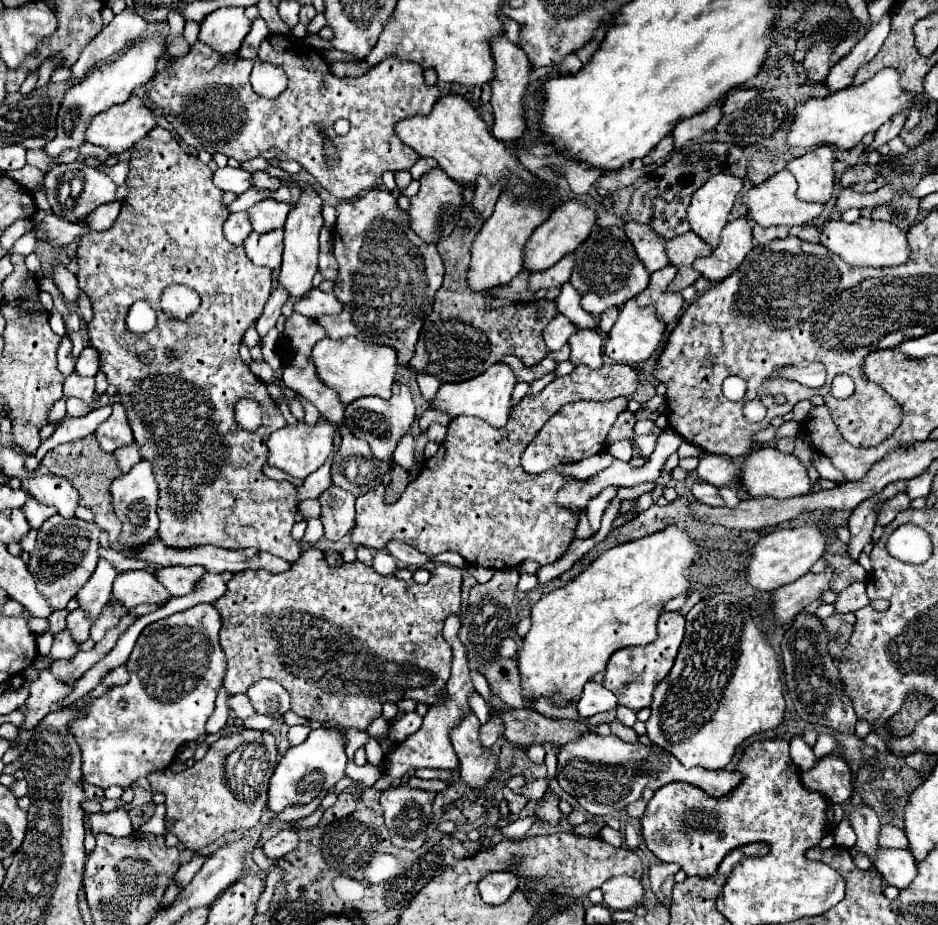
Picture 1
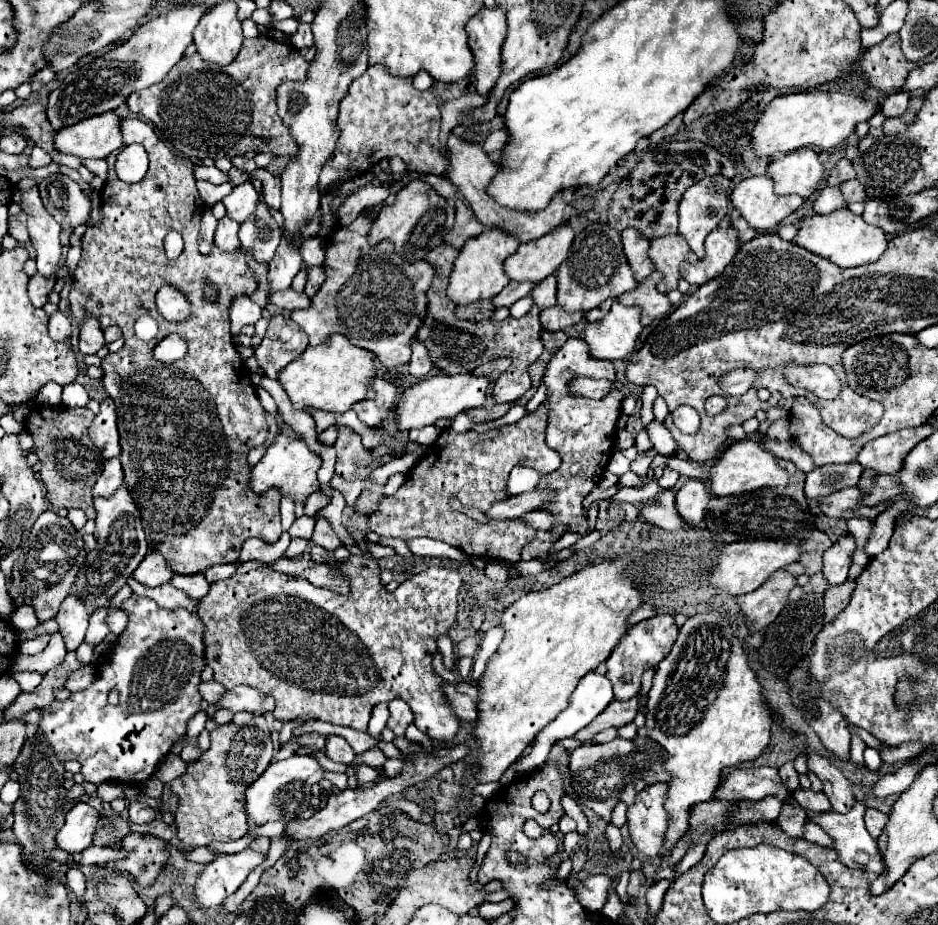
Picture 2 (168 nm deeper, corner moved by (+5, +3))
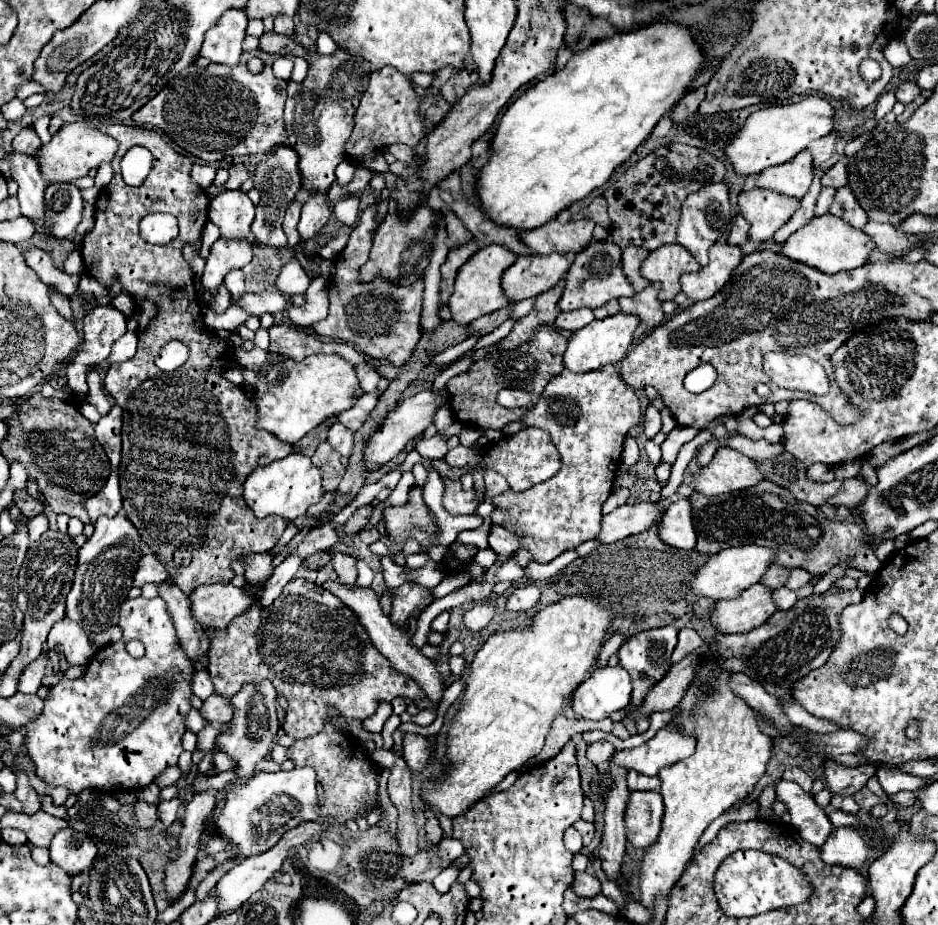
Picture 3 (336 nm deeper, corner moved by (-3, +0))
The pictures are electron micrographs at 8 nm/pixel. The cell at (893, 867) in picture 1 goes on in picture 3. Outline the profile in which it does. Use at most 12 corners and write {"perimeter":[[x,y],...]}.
{"perimeter":[[838,828],[820,846],[826,864],[856,868],[870,856],[868,840]]}

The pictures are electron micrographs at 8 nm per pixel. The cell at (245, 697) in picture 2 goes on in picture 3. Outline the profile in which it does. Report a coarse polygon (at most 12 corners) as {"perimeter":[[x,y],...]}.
{"perimeter":[[212,694],[198,710],[210,724],[230,722],[230,700]]}

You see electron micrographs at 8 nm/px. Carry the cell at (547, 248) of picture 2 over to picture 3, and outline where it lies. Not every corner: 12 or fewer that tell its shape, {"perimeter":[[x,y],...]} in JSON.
{"perimeter":[[566,254],[518,256],[502,276],[510,302],[534,298],[568,272]]}

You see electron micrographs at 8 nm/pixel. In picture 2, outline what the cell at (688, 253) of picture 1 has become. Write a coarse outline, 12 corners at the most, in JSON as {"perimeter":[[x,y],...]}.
{"perimeter":[[682,235],[652,239],[650,259],[664,273],[658,291],[670,293],[680,263],[696,263]]}

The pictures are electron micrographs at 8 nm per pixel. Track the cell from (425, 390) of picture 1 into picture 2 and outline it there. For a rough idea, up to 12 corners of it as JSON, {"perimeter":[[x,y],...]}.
{"perimeter":[[414,337],[410,375],[424,379],[434,365],[426,355],[426,347]]}

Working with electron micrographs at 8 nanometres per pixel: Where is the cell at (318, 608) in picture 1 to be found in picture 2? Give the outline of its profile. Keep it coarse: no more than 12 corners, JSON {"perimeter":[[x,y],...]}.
{"perimeter":[[260,561],[198,605],[226,689],[282,721],[366,731],[404,699],[422,733],[460,719],[434,671],[460,573],[346,595]]}

